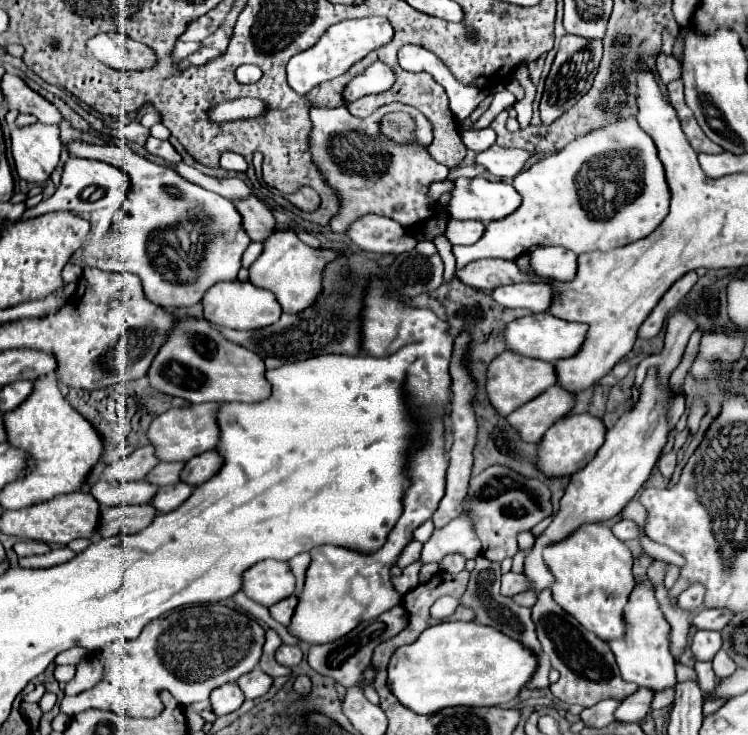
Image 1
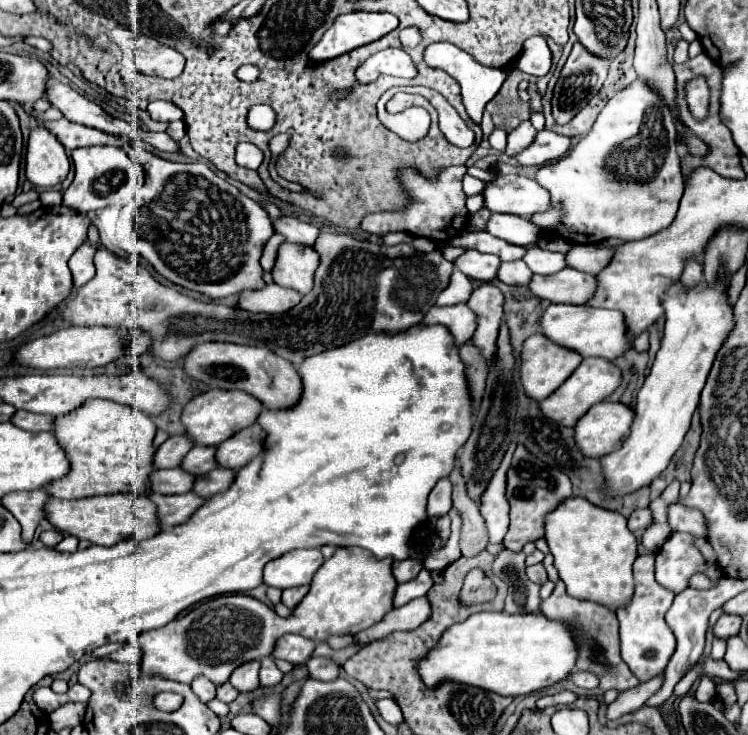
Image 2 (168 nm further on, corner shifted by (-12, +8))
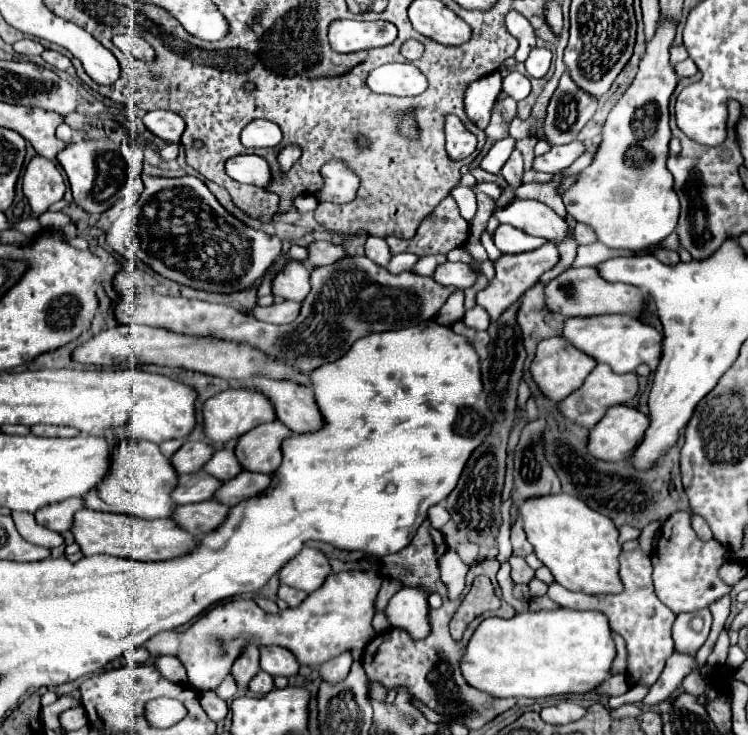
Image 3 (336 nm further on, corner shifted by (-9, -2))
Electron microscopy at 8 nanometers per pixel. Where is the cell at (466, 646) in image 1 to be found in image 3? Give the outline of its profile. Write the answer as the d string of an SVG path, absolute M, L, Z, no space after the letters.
M523 611L511 619L481 621L459 665L465 681L491 697L539 699L593 691L609 677L613 655L615 643L609 623L597 611Z

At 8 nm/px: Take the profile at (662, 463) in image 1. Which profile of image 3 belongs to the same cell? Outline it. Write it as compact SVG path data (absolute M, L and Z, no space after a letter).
M675 511L663 525L661 537L657 551L653 553L653 585L657 597L673 611L673 613L683 613L683 611L695 611L701 607L709 607L715 599L723 597L725 593L731 591L729 585L725 585L717 569L727 561L729 557L725 555L725 549L711 541L701 541L695 531L691 529L689 521L689 511Z

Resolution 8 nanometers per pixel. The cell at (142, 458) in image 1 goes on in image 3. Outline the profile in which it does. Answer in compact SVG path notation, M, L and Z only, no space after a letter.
M185 441L181 445L181 449L171 457L171 465L173 465L177 475L195 473L195 471L199 471L209 461L213 451L215 451L215 447L209 445L209 443Z

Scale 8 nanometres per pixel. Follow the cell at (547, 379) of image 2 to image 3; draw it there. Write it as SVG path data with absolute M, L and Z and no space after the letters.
M551 337L551 339L543 339L539 341L537 345L537 351L535 351L535 357L531 361L531 367L529 367L529 373L535 381L535 385L539 387L539 391L551 399L551 401L561 401L565 399L573 389L581 387L583 379L589 375L589 371L595 367L595 359L587 357L585 353L577 351L573 345L569 345L565 339L561 337Z

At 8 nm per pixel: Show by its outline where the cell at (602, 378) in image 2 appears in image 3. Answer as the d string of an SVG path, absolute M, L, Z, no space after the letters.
M597 363L595 369L585 377L583 385L579 389L575 389L569 397L565 397L563 401L559 401L557 409L559 409L559 413L565 419L569 419L569 421L573 421L573 423L577 423L577 425L581 425L585 429L593 429L595 423L605 415L605 411L611 405L619 405L619 403L625 403L625 401L633 399L635 393L637 393L637 389L639 389L639 383L637 383L637 375L635 373L617 375L617 373L611 371L609 365Z

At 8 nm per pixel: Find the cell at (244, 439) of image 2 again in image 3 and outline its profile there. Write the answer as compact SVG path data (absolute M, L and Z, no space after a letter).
M281 421L263 423L241 435L235 447L235 457L243 471L273 473L281 463L281 441L289 435L291 431Z

